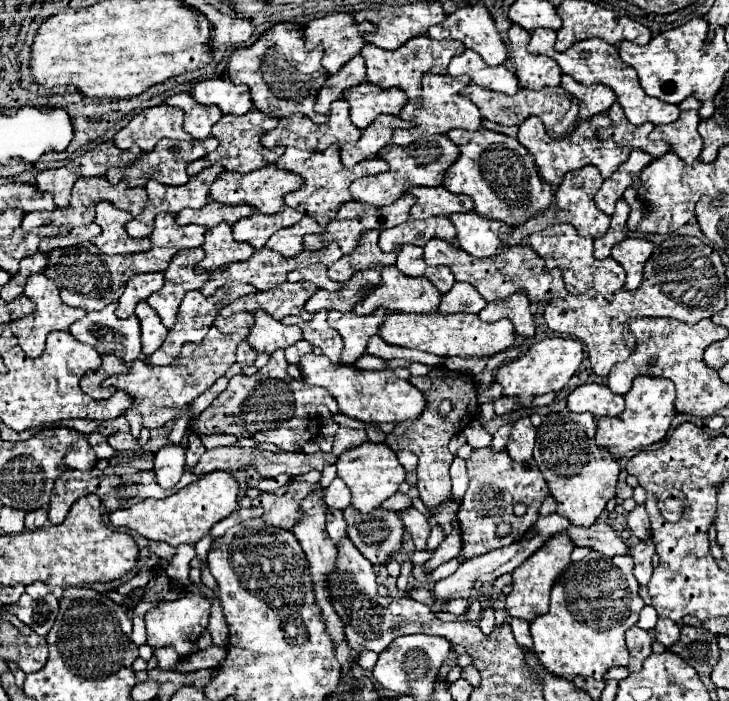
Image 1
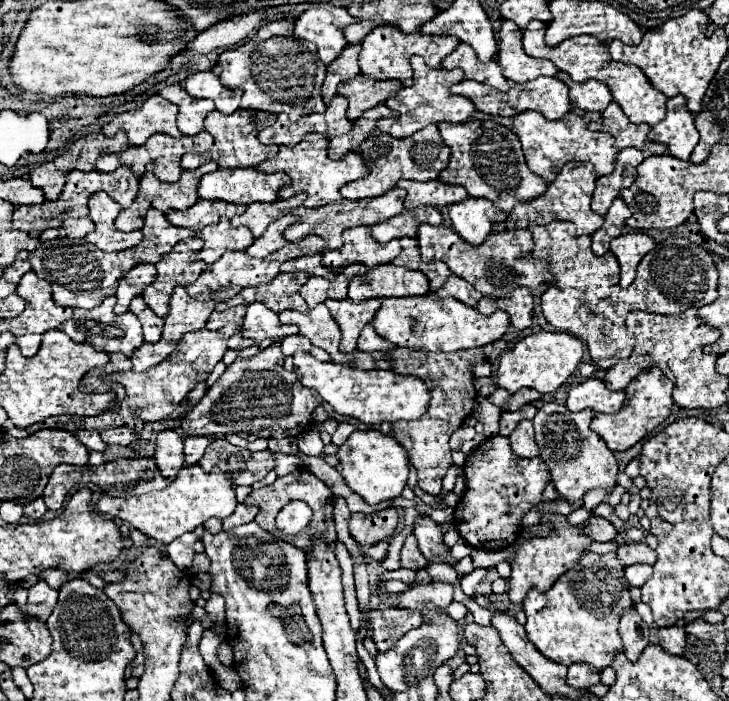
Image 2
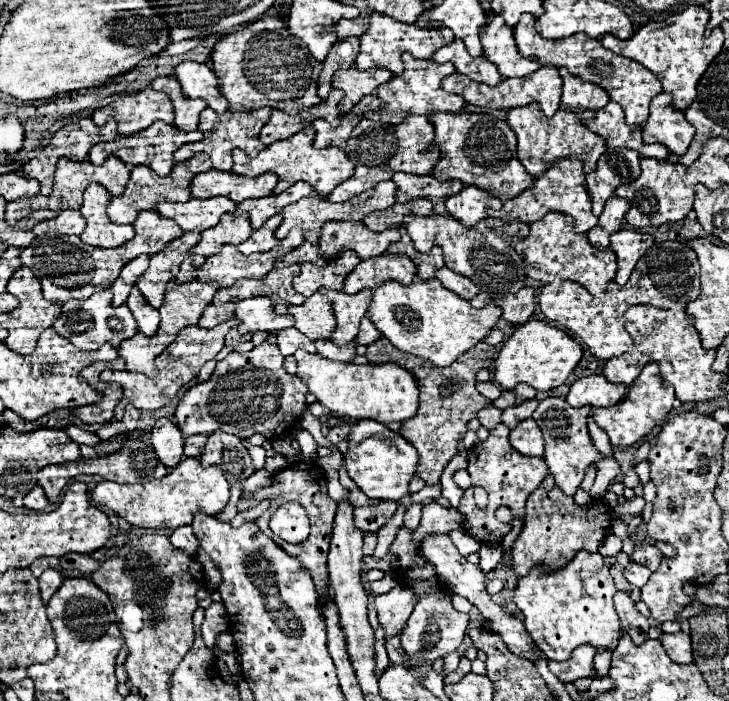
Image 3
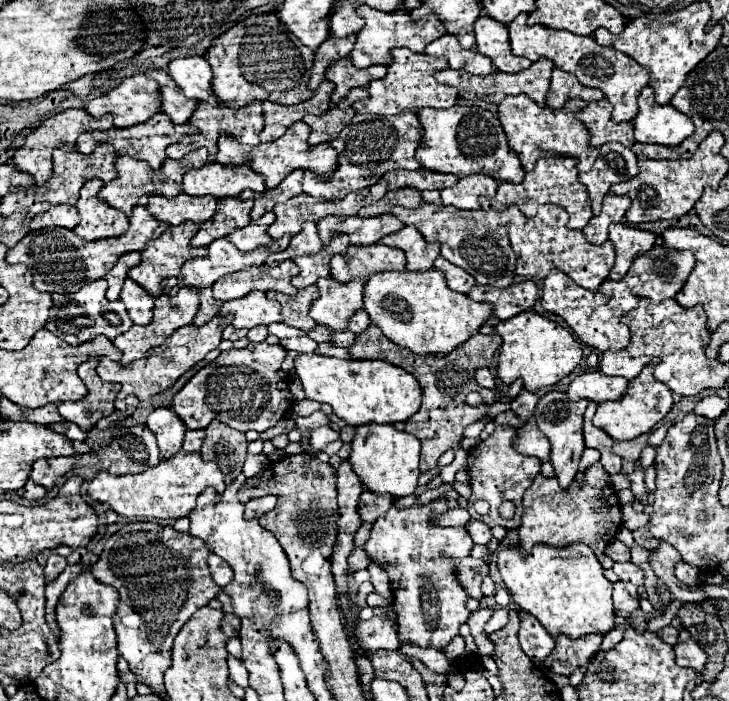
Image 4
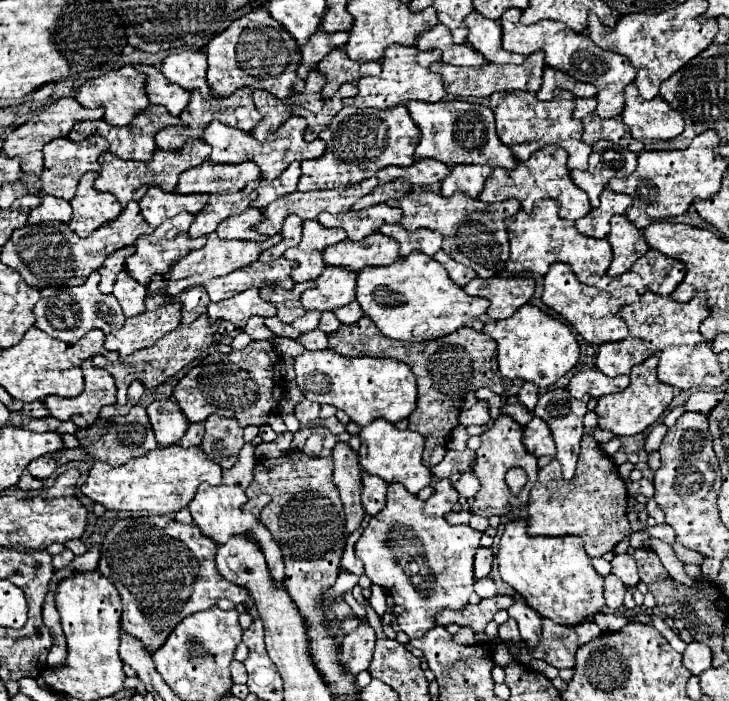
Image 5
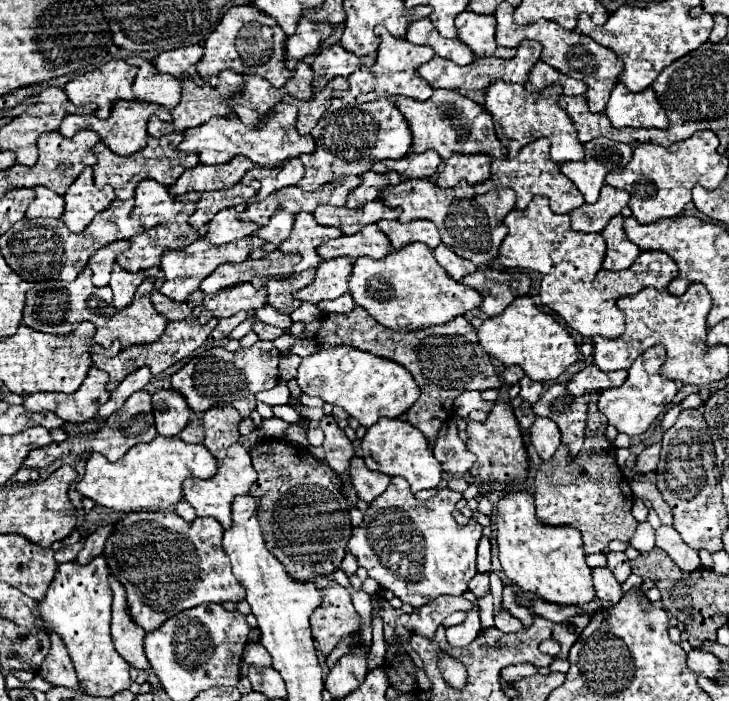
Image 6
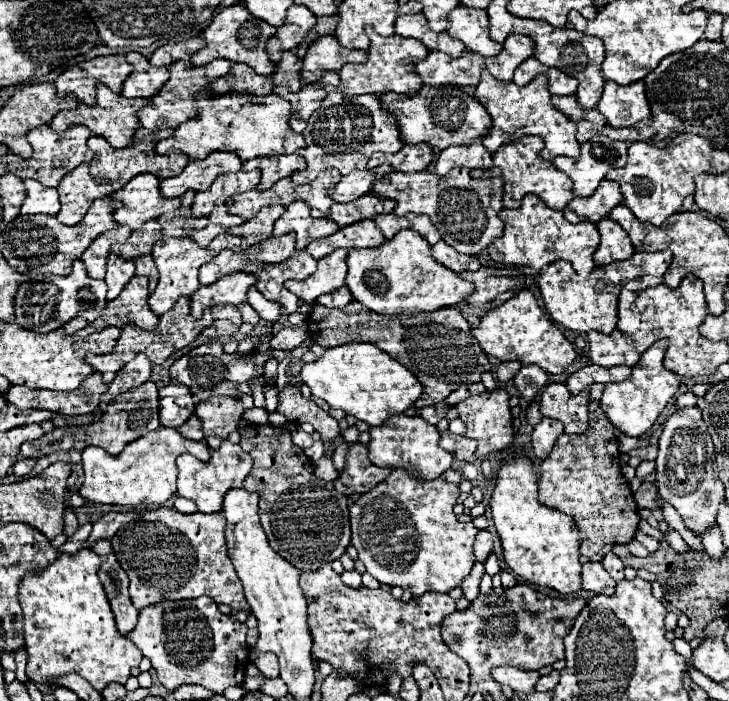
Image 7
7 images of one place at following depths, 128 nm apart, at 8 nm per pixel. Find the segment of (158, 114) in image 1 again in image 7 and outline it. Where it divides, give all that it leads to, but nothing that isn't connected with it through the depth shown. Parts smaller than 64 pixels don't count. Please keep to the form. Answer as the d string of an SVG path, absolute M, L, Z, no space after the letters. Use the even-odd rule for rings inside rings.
M124 54L96 56L64 70L56 80L56 94L74 94L78 100L92 104L96 100L96 82L106 84L110 90L120 92L122 82L132 72L132 64L126 62Z

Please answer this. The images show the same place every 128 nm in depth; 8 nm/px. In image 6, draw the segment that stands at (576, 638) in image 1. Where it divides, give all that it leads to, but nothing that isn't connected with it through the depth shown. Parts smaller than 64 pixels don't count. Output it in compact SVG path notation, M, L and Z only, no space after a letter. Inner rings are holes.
M508 492L500 498L496 510L496 542L502 570L522 590L562 606L578 606L594 598L592 570L584 560L580 532L574 526L542 524L534 514L534 496L530 492Z

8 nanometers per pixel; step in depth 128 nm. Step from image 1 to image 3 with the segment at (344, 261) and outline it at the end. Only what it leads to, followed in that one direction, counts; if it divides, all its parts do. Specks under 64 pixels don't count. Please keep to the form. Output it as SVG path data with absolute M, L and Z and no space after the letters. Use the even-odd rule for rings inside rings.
M326 222L320 234L320 254L332 258L352 248L364 260L384 254L388 244L396 240L400 240L398 226L390 226L384 232L372 232L364 222Z

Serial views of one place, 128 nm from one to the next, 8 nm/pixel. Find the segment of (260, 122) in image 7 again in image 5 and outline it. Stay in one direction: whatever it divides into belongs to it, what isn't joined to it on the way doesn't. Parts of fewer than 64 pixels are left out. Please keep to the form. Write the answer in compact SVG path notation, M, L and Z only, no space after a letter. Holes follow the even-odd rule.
M292 114L276 132L270 132L264 142L258 142L256 138L252 138L244 130L236 130L236 128L230 128L230 126L218 122L218 120L212 120L204 128L204 142L208 142L212 146L210 162L214 162L214 164L240 164L240 162L250 160L250 162L258 164L262 178L276 178L284 168L288 168L290 162L320 158L324 154L324 148L326 148L324 140L316 138L312 142L306 142L304 128L306 128L306 120L302 116Z

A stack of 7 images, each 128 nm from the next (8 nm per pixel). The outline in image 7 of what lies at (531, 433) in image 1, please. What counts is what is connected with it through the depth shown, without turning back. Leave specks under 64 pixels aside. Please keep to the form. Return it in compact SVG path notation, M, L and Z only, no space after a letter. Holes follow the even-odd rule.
M544 418L532 432L532 448L534 448L534 454L536 458L544 460L552 446L556 444L558 436L564 432L562 424L558 420L552 420L552 418Z

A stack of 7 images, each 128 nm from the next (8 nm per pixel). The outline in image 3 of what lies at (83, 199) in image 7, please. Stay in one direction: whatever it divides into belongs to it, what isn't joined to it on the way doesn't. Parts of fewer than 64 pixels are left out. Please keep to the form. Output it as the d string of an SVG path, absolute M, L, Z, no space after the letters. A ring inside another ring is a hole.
M90 184L84 192L84 204L80 208L82 218L86 220L86 228L80 234L82 242L100 248L114 248L128 242L134 236L134 228L130 224L114 224L106 214L106 204L110 200L108 190L100 184Z

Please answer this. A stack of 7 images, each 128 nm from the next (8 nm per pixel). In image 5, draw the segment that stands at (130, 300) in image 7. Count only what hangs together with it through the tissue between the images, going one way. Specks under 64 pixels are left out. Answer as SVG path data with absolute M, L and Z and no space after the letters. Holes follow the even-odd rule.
M146 300L146 310L132 318L126 318L124 326L106 336L104 348L116 350L120 356L128 356L134 350L148 348L180 324L180 304L156 304Z

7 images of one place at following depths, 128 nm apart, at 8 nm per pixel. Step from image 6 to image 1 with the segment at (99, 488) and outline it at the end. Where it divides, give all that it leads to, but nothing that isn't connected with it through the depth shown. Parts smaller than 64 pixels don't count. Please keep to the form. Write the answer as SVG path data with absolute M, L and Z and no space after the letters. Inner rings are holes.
M210 472L202 474L196 482L184 486L180 492L164 498L164 500L142 500L130 508L114 510L108 514L110 522L114 526L126 526L132 528L134 532L146 536L148 540L162 540L168 542L170 546L178 544L196 544L204 534L210 532L210 528L230 516L236 510L238 504L238 482L234 476L226 472Z

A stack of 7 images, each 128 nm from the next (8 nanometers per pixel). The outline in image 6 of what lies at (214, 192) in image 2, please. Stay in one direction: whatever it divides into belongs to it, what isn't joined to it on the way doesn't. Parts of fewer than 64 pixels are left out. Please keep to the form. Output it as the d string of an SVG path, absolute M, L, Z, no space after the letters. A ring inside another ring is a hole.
M236 156L230 162L224 164L216 164L216 166L206 166L206 164L198 164L196 168L190 168L188 172L184 172L174 186L168 188L168 192L172 196L180 196L186 194L190 190L194 192L206 192L206 190L222 190L228 188L236 182L240 182L240 178L252 168L252 160L244 158L244 156Z

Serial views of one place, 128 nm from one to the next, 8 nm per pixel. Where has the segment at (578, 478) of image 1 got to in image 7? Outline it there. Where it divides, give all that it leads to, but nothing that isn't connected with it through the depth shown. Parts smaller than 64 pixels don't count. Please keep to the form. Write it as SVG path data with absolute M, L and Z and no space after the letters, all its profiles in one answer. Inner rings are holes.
M548 384L540 396L540 412L562 420L566 434L580 434L588 428L588 390L572 396L566 384Z

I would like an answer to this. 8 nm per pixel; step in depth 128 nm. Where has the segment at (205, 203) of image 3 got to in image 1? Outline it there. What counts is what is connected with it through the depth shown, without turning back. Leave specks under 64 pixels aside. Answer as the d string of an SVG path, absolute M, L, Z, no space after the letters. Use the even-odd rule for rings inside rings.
M208 202L204 208L198 210L182 210L176 214L176 222L178 224L200 224L206 228L214 228L220 222L228 222L234 224L240 218L250 216L252 212L256 212L256 208L252 206L228 206L228 204L220 204L220 202Z

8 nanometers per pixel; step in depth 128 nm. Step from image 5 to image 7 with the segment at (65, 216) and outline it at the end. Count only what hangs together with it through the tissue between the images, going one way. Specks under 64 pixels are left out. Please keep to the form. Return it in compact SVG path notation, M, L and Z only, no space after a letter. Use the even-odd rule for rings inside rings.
M24 180L26 198L22 204L22 214L58 214L60 202L56 188L48 188L36 180Z

